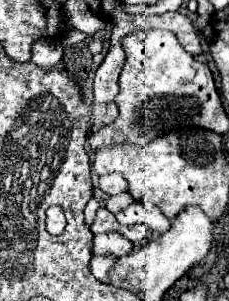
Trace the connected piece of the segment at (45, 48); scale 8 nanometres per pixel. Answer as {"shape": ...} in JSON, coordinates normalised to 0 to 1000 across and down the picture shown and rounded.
{"shape":[[[179,130],[153,156],[144,156],[144,189],[135,203],[188,229],[231,229],[258,203],[275,196],[275,156],[266,143],[214,136],[214,130]]]}

